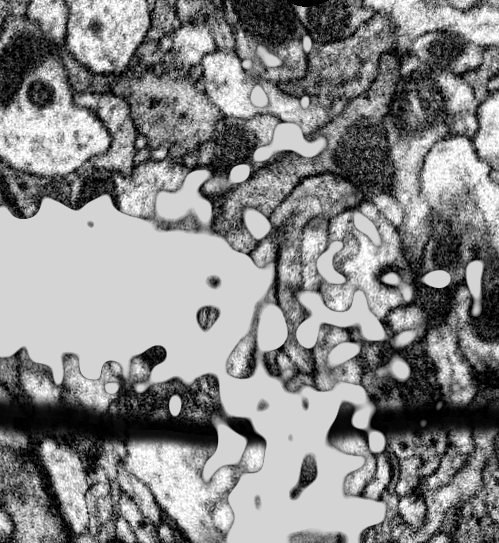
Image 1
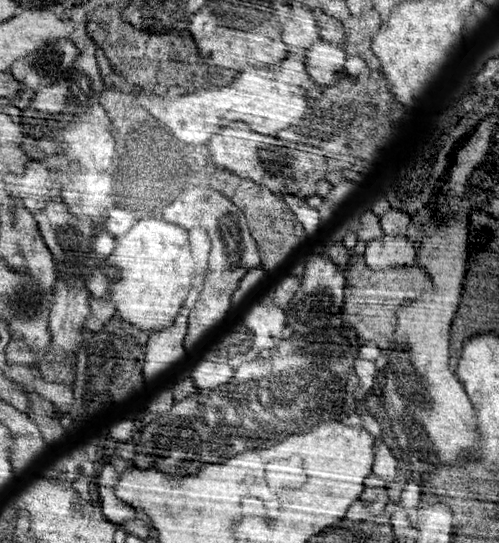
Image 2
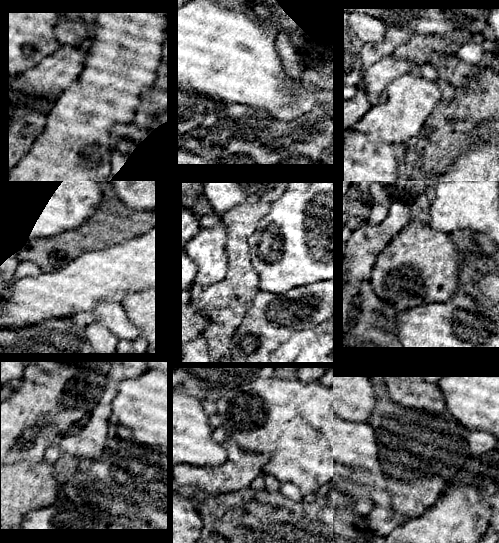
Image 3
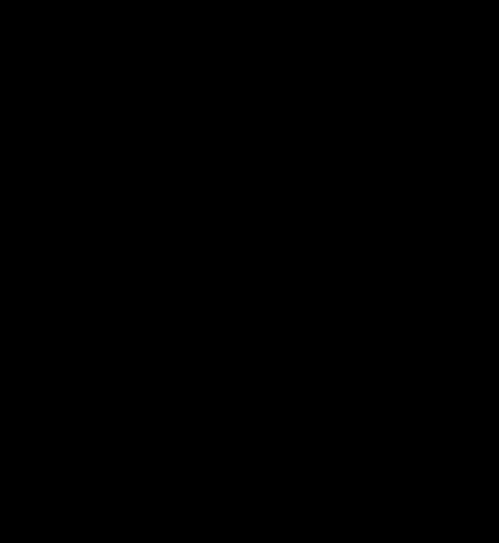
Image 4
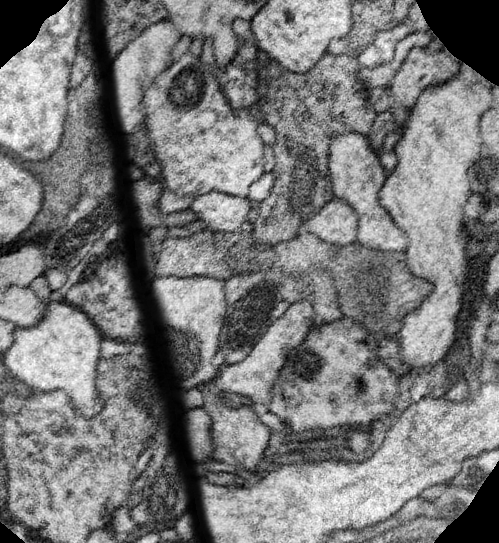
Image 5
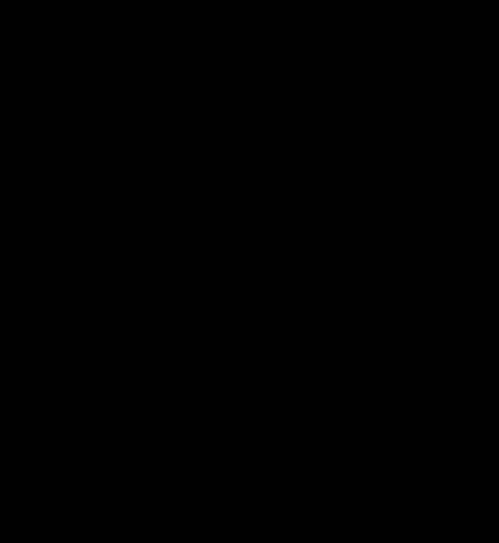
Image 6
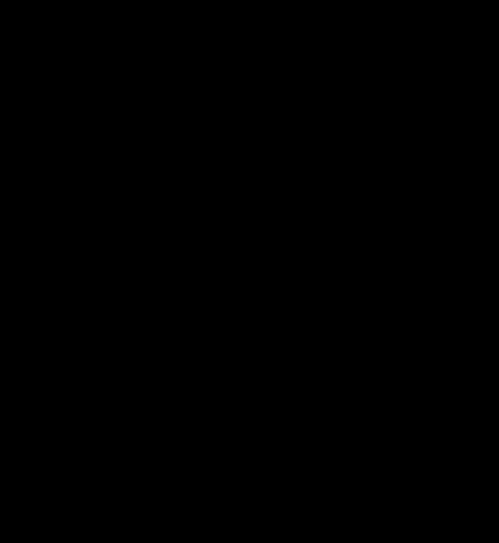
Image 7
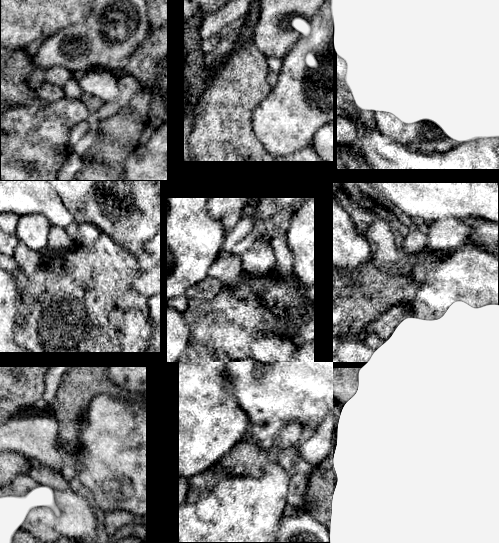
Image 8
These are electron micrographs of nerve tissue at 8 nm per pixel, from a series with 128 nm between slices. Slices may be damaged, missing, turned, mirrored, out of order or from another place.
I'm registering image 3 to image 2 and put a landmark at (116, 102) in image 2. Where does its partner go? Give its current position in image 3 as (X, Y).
(388, 512)

